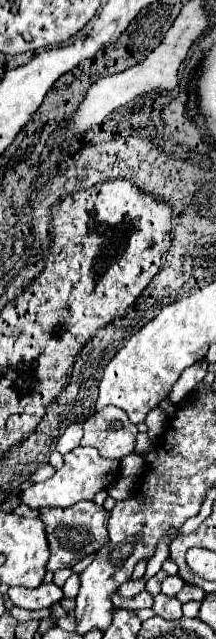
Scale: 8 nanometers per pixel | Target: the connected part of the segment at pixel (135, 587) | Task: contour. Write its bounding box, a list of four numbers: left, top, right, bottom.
[117,579,145,599]

